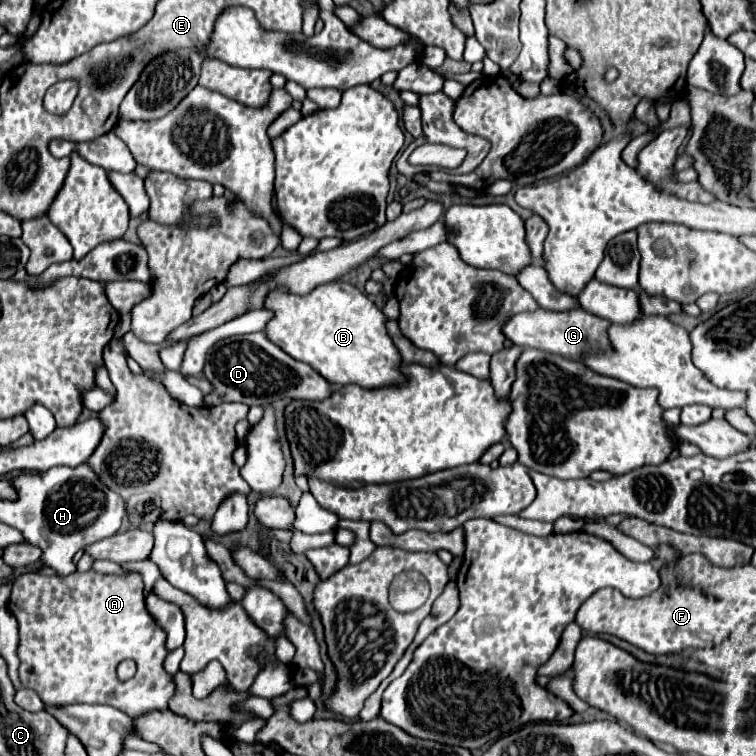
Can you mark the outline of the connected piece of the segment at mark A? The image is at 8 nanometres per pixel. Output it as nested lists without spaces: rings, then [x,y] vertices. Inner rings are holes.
[[[75,572],[73,576],[43,576],[25,574],[13,584],[9,612],[19,622],[19,680],[23,688],[35,690],[47,706],[67,704],[111,704],[131,718],[139,718],[153,710],[167,710],[171,696],[175,696],[175,678],[165,670],[167,636],[145,606],[145,590],[141,576],[131,572],[127,576]],[[125,658],[137,662],[137,674],[121,682],[117,678],[117,664]]]

